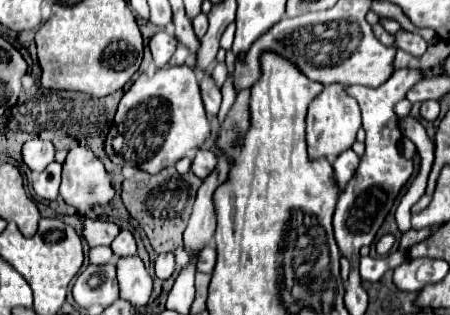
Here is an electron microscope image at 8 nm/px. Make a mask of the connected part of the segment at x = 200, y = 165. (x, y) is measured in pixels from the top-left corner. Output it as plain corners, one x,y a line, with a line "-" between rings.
199,149
193,159
191,171
197,173
197,177
205,179
215,169
215,165
217,165
217,155
211,149

